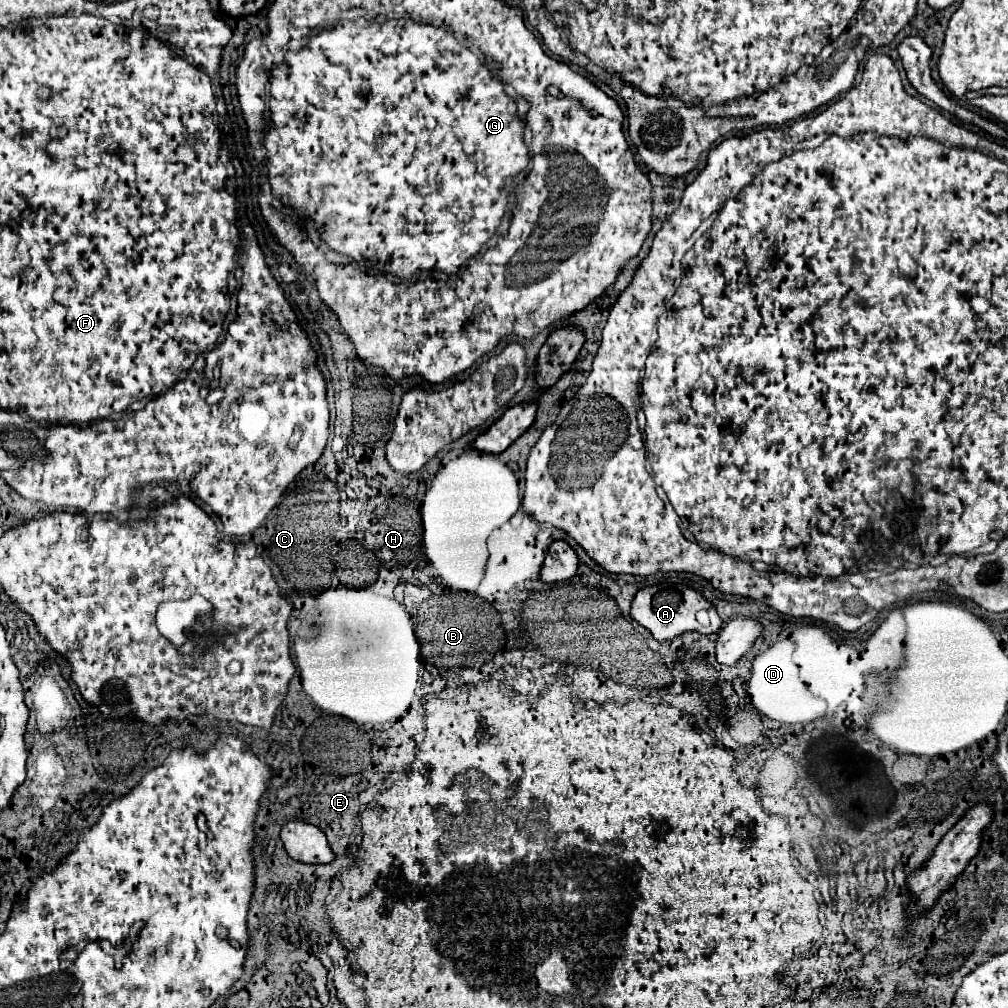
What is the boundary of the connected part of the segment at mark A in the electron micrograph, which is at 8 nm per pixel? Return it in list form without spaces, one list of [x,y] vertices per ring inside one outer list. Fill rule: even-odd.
[[[658,583],[658,585],[650,585],[650,587],[644,587],[636,593],[634,601],[632,601],[632,611],[630,615],[640,623],[644,625],[658,641],[670,641],[674,639],[676,635],[684,633],[684,631],[698,631],[698,633],[716,633],[718,627],[722,627],[722,621],[718,617],[718,611],[716,607],[696,589],[680,583],[680,585],[668,585],[668,583]],[[700,609],[708,609],[710,611],[710,625],[708,627],[702,627],[698,621],[696,621],[696,611]]]

